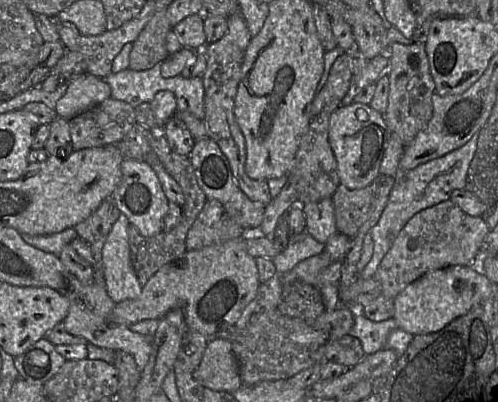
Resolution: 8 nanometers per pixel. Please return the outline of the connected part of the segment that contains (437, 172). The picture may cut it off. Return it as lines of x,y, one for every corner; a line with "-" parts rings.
478,133
474,134
462,147
444,156
420,164
410,171
399,174
378,222
369,231
373,240
373,254
363,271
359,274
359,278
369,279
374,276
393,241
416,213
449,200
454,190
465,189
468,169
477,149
477,142

